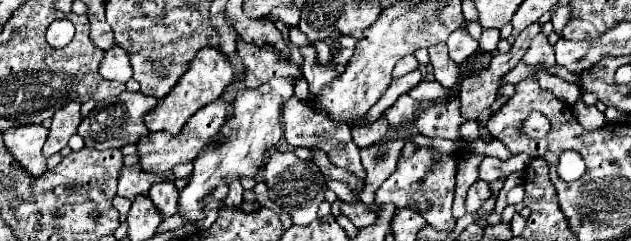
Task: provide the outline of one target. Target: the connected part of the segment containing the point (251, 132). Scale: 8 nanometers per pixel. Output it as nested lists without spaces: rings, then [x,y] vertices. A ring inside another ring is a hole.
[[[273,78],[257,90],[241,90],[233,102],[233,116],[227,120],[221,134],[225,140],[217,144],[217,148],[209,148],[205,156],[199,156],[193,166],[193,174],[189,184],[181,190],[179,198],[179,214],[185,224],[197,224],[205,218],[203,200],[213,194],[213,190],[221,184],[231,184],[233,180],[241,180],[245,176],[255,178],[263,168],[265,158],[275,150],[283,136],[281,122],[281,106],[293,96],[293,80]]]

